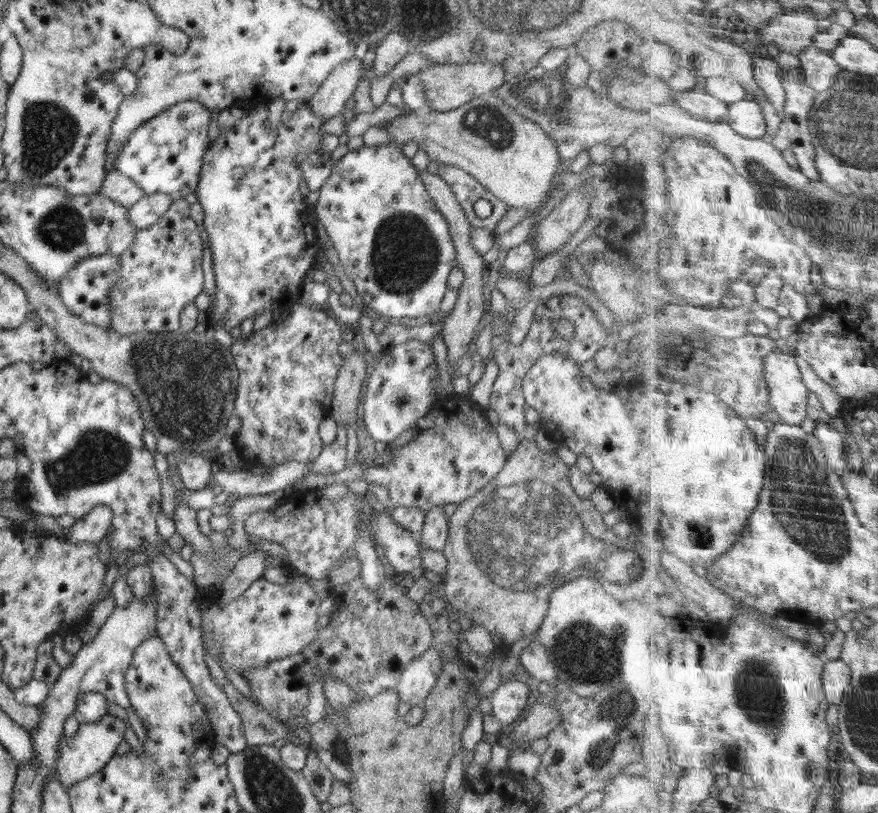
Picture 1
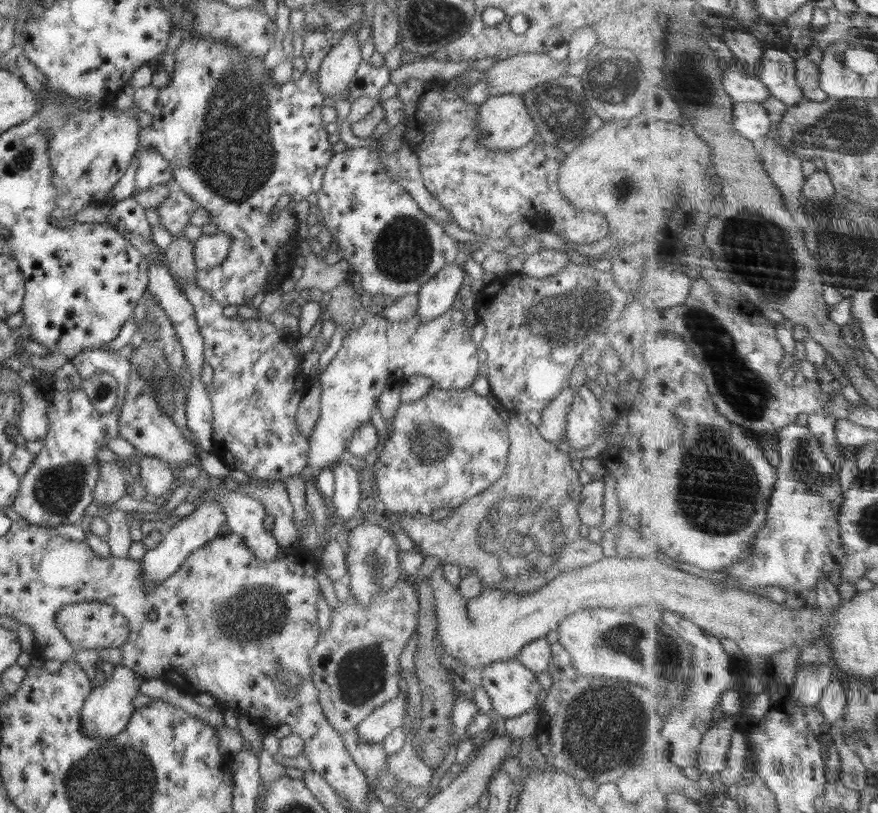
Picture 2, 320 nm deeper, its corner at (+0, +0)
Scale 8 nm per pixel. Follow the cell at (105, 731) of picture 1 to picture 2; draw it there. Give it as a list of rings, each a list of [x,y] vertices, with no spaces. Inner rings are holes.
[[[116,665],[110,678],[106,679],[101,686],[91,689],[85,699],[81,710],[80,734],[84,738],[92,738],[92,740],[108,740],[112,736],[118,736],[120,732],[124,732],[124,728],[126,728],[135,709],[132,700],[139,693],[140,681],[141,678],[132,670],[122,665]]]

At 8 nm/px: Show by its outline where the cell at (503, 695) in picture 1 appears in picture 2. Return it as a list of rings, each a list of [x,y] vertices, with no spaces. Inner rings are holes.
[[[515,659],[482,669],[481,687],[488,693],[497,718],[514,718],[532,711],[540,694],[539,680]]]

